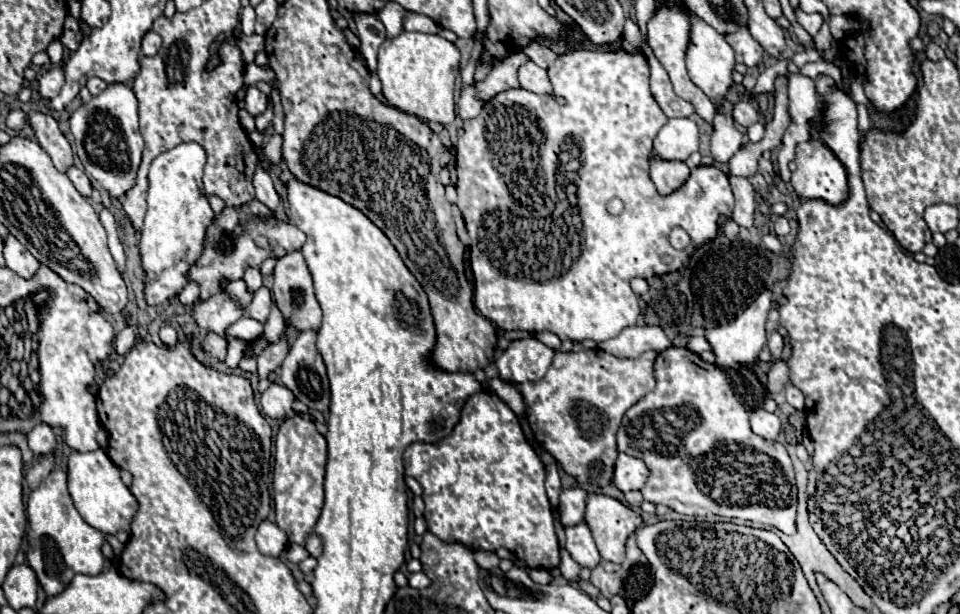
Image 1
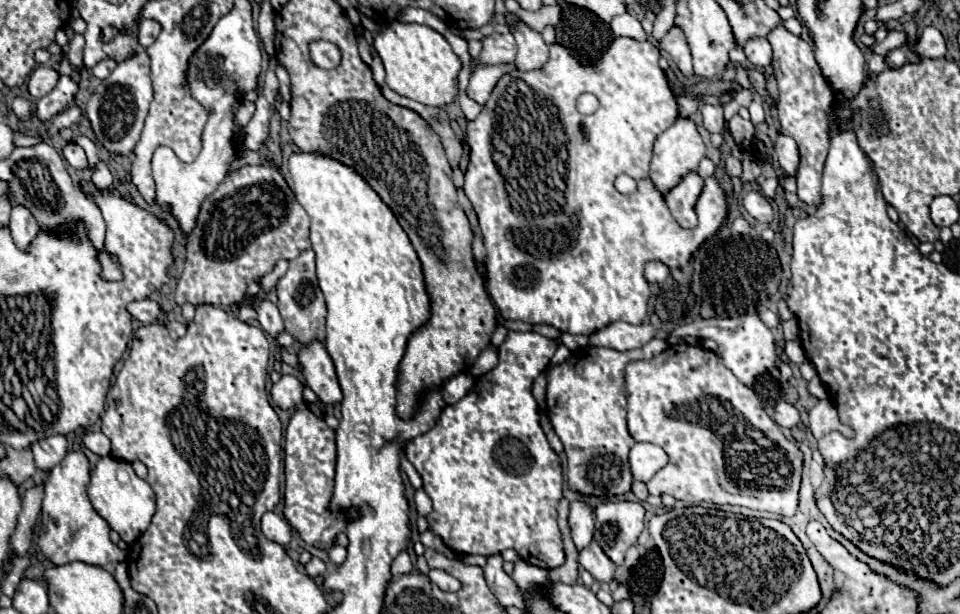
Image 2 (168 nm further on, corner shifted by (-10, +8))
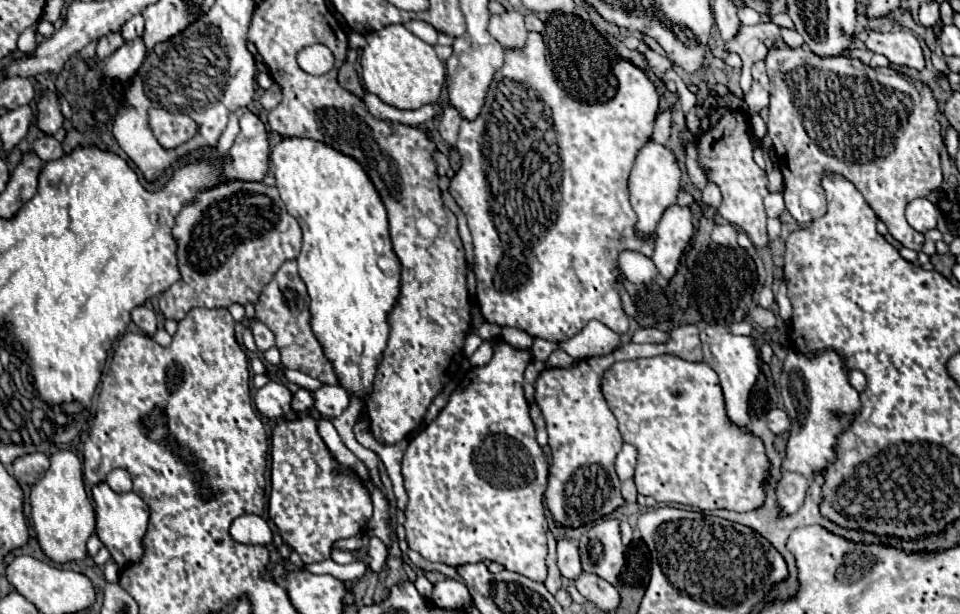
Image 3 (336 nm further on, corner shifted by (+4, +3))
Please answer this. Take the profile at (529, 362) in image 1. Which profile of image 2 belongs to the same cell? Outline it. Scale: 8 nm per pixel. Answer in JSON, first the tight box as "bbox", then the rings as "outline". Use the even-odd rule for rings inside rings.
{"bbox":[406,331,564,569],"outline":[[[510,331],[508,339],[498,349],[500,351],[500,363],[492,371],[488,371],[486,375],[478,377],[474,381],[474,387],[470,389],[470,393],[464,399],[460,399],[454,405],[448,405],[444,409],[444,413],[438,417],[436,425],[428,433],[418,435],[416,439],[412,439],[406,445],[406,457],[416,467],[416,471],[420,473],[420,477],[424,481],[424,491],[432,499],[432,513],[428,515],[430,529],[444,541],[444,545],[448,549],[464,553],[464,555],[478,553],[478,555],[486,555],[486,557],[490,557],[494,553],[502,553],[504,549],[516,549],[524,561],[528,561],[530,565],[542,567],[542,569],[552,569],[552,567],[558,567],[558,565],[564,563],[564,547],[562,547],[562,535],[560,535],[560,529],[558,529],[558,511],[556,511],[558,501],[562,499],[562,465],[560,465],[558,455],[548,445],[546,435],[542,433],[538,405],[536,405],[536,401],[534,401],[534,397],[530,393],[532,381],[548,367],[550,359],[556,353],[556,347],[558,347],[558,341],[548,339],[548,337],[540,335],[540,333],[534,333],[534,331],[530,331],[530,333],[514,333],[514,331]]]}

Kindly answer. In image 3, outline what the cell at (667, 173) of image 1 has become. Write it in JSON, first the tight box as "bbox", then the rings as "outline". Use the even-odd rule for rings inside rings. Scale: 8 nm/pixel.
{"bbox":[652,204,694,282],"outline":[[[676,204],[666,208],[656,230],[652,260],[668,282],[676,274],[680,256],[688,246],[692,234],[694,234],[694,228],[692,228],[690,208],[680,208]]]}

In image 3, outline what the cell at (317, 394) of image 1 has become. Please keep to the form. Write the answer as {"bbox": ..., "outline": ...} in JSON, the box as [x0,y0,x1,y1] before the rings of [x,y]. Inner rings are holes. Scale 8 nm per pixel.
{"bbox":[314,386,348,418],"outline":[[[322,386],[314,394],[314,406],[324,418],[336,418],[348,408],[348,392],[342,386]]]}

